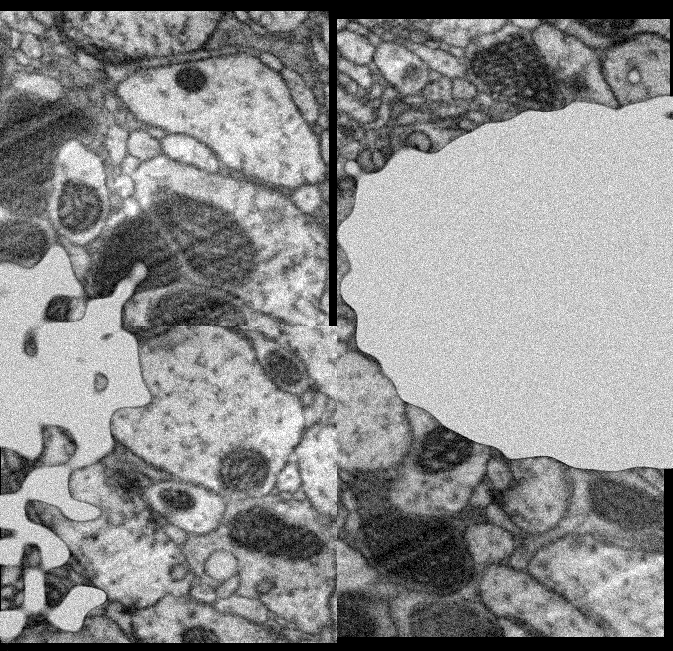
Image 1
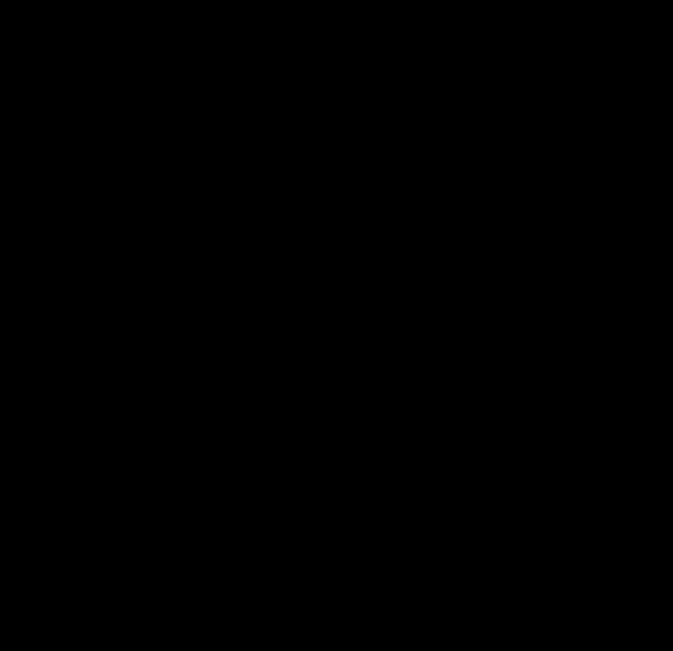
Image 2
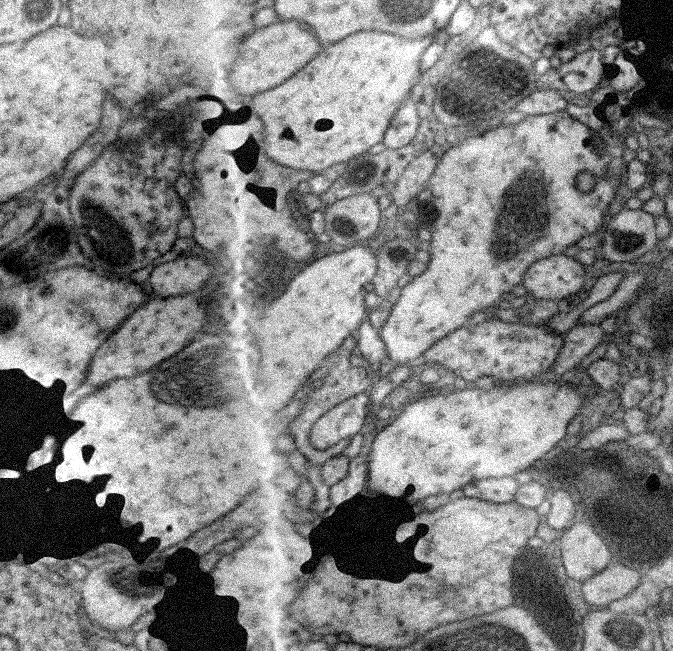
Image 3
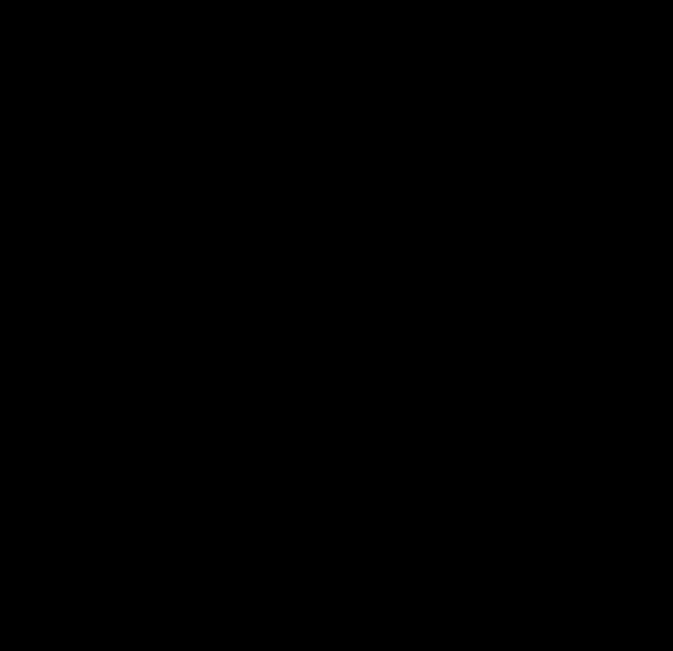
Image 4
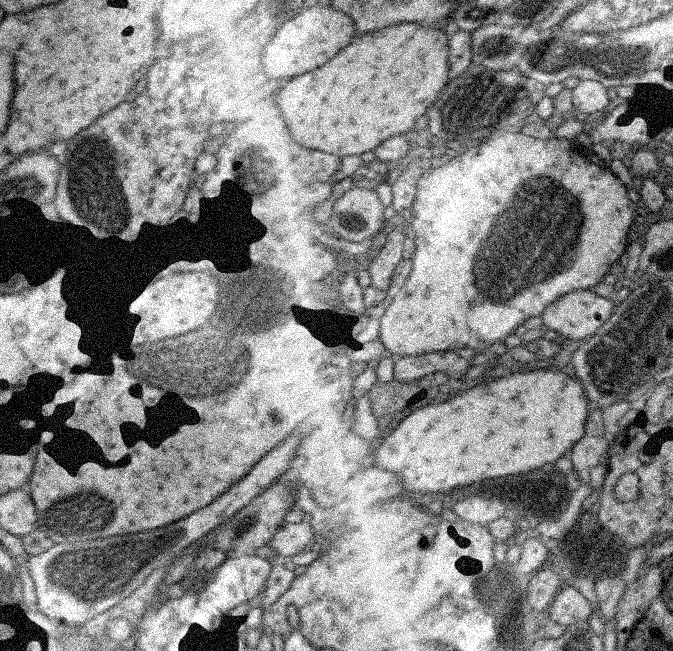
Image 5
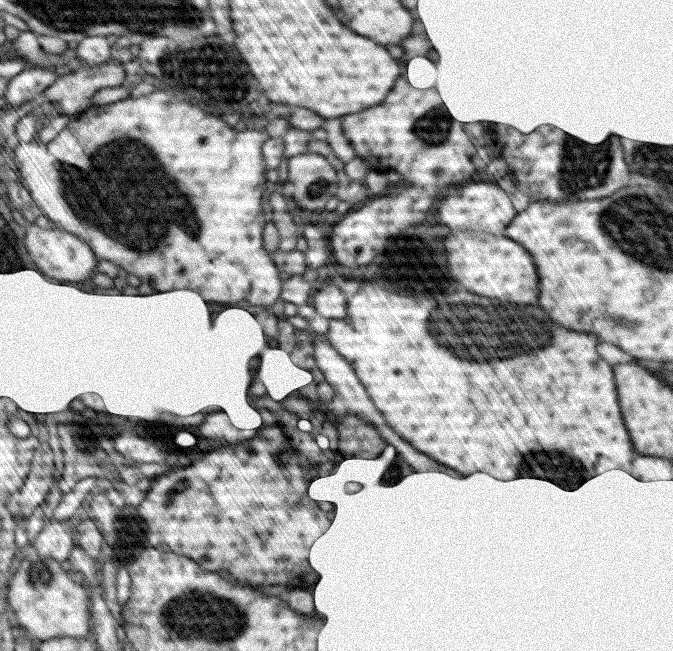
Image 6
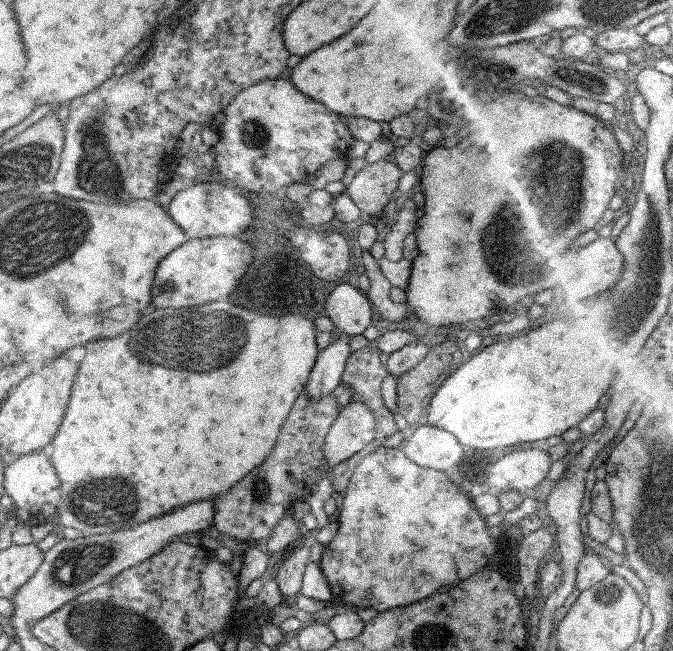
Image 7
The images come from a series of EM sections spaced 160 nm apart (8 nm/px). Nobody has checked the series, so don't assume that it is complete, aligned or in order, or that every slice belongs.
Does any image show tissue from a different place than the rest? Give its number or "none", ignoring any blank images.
none

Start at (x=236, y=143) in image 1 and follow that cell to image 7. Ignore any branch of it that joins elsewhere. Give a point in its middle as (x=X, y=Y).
(x=539, y=385)

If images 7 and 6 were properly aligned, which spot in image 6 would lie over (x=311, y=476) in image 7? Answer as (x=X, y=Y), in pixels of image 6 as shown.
(x=339, y=451)

